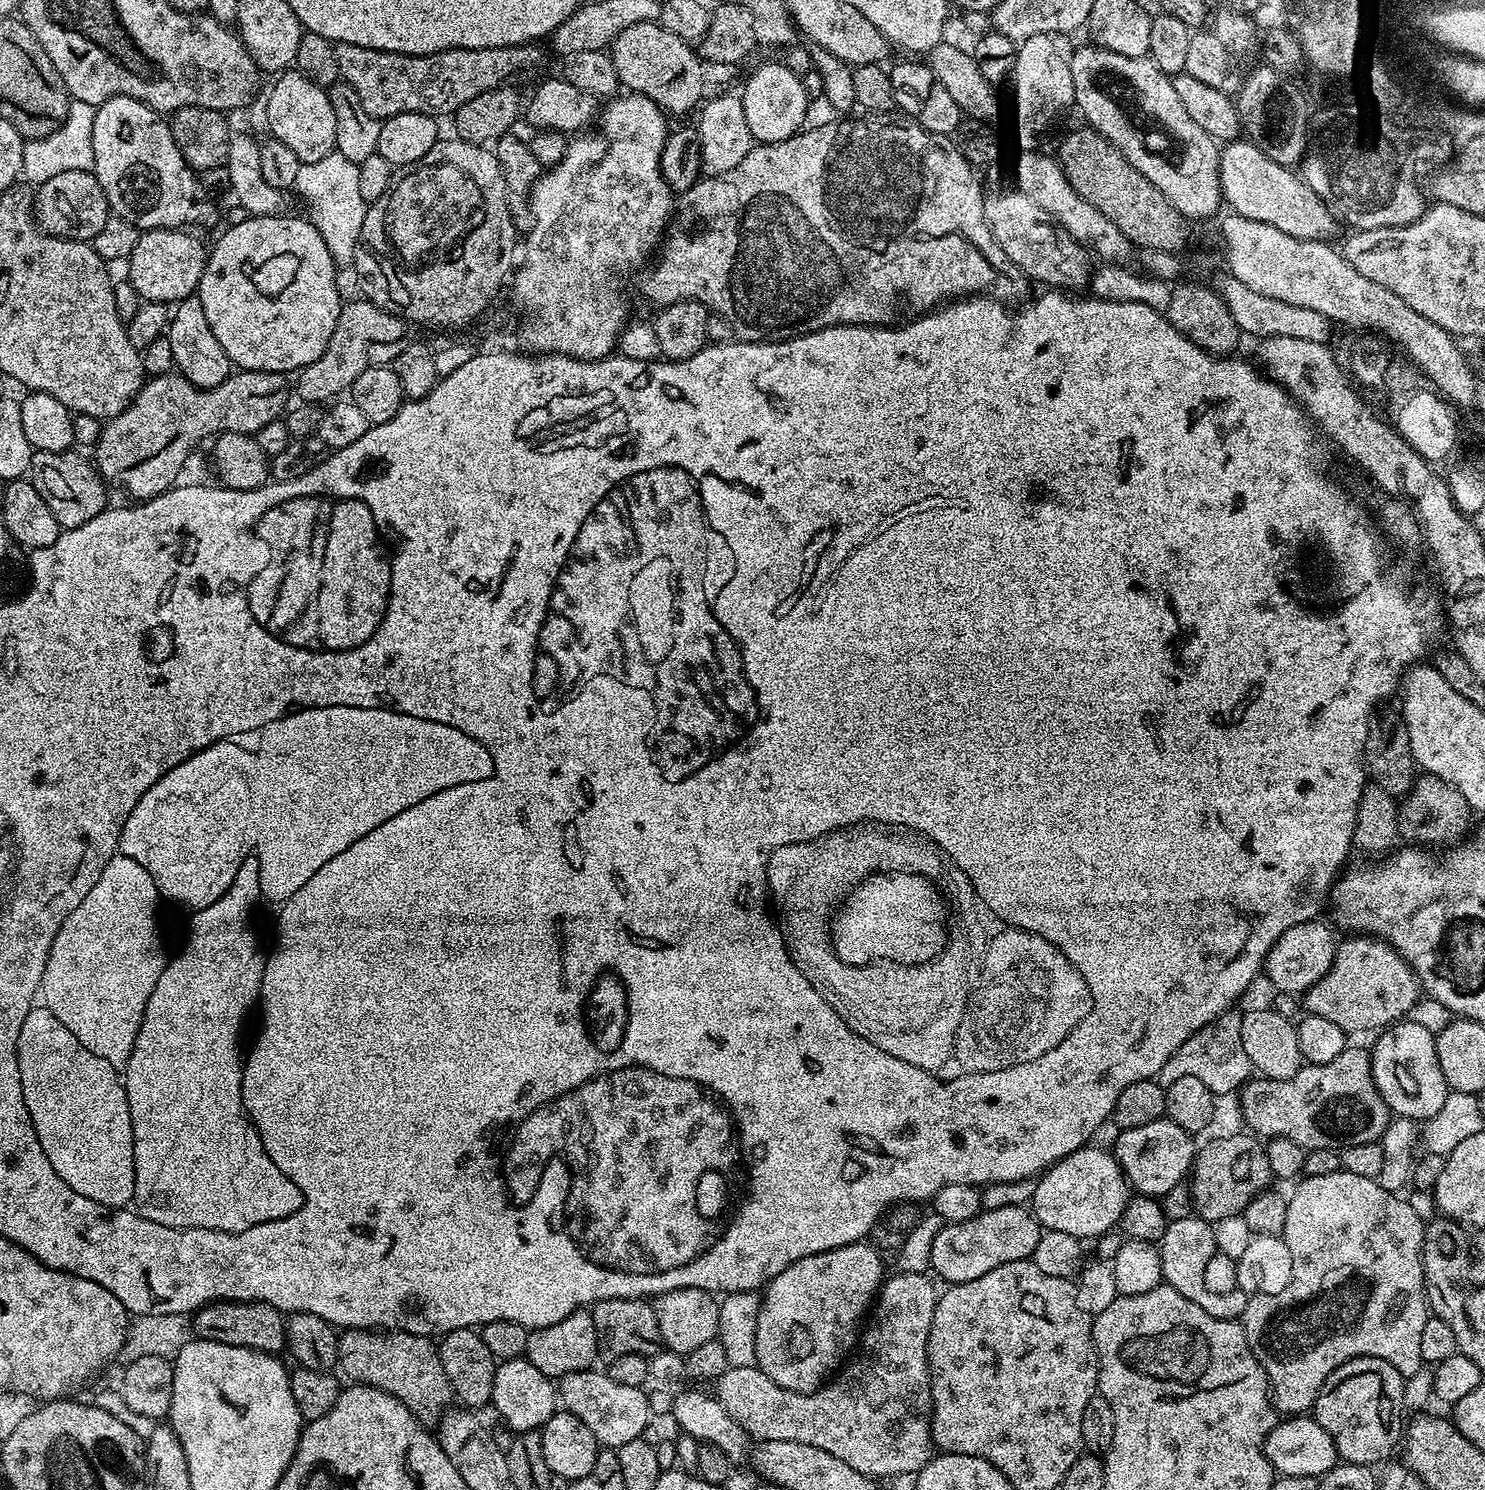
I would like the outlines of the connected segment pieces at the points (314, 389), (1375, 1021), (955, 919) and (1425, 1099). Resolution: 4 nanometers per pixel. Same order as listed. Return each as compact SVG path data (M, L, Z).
M367 298L347 301L341 307L326 350L317 360L295 373L296 392L301 396L299 399L319 406L335 401L351 389L354 378L358 378L362 370L391 365L404 348L404 328L405 321L399 316L382 310Z
M1363 934L1344 939L1348 940L1341 939L1336 945L1336 957L1327 974L1317 984L1310 986L1308 992L1303 993L1303 1011L1310 1016L1326 1018L1342 1026L1349 1034L1364 1032L1367 1028L1384 1030L1407 1017L1412 1007L1422 998L1420 982L1413 974L1412 967L1385 940Z
M861 822L853 824L851 828L837 828L835 832L828 832L824 836L819 836L806 842L785 842L778 844L768 859L768 890L771 903L774 905L775 915L778 917L778 927L784 934L784 945L788 947L788 953L792 955L793 962L798 966L798 970L802 970L804 977L828 997L828 1001L832 1003L836 1011L857 1032L867 1036L870 1042L874 1042L874 1046L886 1050L886 1054L894 1054L894 1058L902 1058L902 1062L910 1062L910 1066L918 1066L922 1070L931 1072L933 1076L951 1078L961 1075L961 1073L993 1072L994 1070L1002 1070L1003 1068L1009 1068L1022 1062L1030 1062L1030 1058L1038 1058L1038 1054L1046 1054L1046 1050L1054 1050L1054 1046L1058 1046L1058 1042L1062 1042L1062 1038L1066 1038L1066 1034L1070 1034L1070 1030L1074 1030L1074 1026L1078 1026L1078 1022L1082 1022L1082 1018L1086 1018L1086 1014L1090 1014L1090 1010L1092 1009L1090 986L1086 986L1086 978L1082 978L1082 974L1078 974L1078 970L1069 962L1066 954L1062 954L1062 950L1058 950L1046 938L1042 938L1033 932L1027 932L1024 928L1016 928L1013 924L1006 924L1003 920L999 920L990 910L990 906L986 906L986 902L980 900L980 895L974 890L970 878L966 878L966 874L952 861L950 854L946 854L933 840L928 839L927 836L923 836L921 832L912 832L909 828L901 828L891 824Z
M1405 1019L1391 1030L1379 1033L1376 1045L1371 1045L1372 1077L1396 1116L1408 1116L1414 1121L1425 1122L1438 1114L1446 1102L1450 1089L1442 1074L1442 1066L1436 1049L1436 1037L1426 1026L1418 1026Z

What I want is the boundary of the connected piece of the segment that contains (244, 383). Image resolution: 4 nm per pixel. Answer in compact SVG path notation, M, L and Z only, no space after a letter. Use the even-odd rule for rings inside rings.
M241 369L232 373L228 378L222 382L219 386L214 386L212 388L196 388L194 385L186 379L184 376L177 372L171 372L166 375L153 376L149 377L143 387L140 388L139 394L135 396L132 401L129 401L129 404L122 412L118 414L110 421L107 421L102 427L99 436L99 441L94 445L94 463L97 467L97 471L105 479L107 483L120 484L121 488L126 490L131 496L131 499L143 502L148 499L152 499L155 496L160 496L161 493L167 492L169 488L173 487L179 480L177 480L192 448L200 440L206 438L209 439L215 434L222 432L230 433L246 433L248 435L255 435L258 430L263 426L266 426L267 423L272 422L276 419L279 419L285 408L286 404L286 380L287 377L283 373L278 372L266 372L266 371L250 371L248 369Z

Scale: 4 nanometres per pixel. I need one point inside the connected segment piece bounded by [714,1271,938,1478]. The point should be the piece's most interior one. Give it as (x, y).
(876, 1416)

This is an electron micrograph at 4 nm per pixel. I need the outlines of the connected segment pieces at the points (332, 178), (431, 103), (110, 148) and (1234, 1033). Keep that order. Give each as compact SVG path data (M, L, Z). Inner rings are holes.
M332 152L326 158L318 158L318 162L301 164L296 179L295 195L308 200L307 219L322 234L322 242L326 242L326 250L330 250L332 261L337 266L351 264L356 259L356 243L362 230L362 222L366 218L368 205L358 191L359 164L342 158L340 152Z
M537 43L515 44L514 46L494 46L493 48L447 48L425 56L411 56L401 52L383 52L357 44L336 44L336 57L340 80L354 86L354 94L362 98L362 107L366 114L383 122L394 114L426 114L437 118L443 112L455 114L459 108L466 106L470 98L486 94L490 90L507 85L508 79L523 68L534 68L544 60L544 52Z
M115 96L102 102L94 114L94 162L91 171L95 172L98 182L108 199L108 207L115 215L135 228L178 228L191 229L191 224L204 224L212 216L212 204L208 201L209 189L205 188L182 150L176 145L169 121L162 118L150 106L129 96Z
M1229 1010L1214 1022L1202 1026L1178 1050L1173 1052L1171 1058L1162 1066L1158 1077L1158 1083L1168 1089L1178 1078L1199 1078L1214 1094L1220 1092L1232 1092L1244 1087L1253 1075L1254 1069L1250 1058L1246 1058L1246 1050L1242 1047L1242 1034L1240 1033L1241 1013Z

